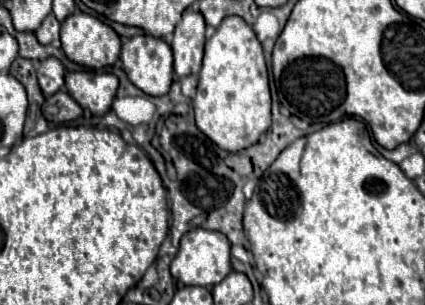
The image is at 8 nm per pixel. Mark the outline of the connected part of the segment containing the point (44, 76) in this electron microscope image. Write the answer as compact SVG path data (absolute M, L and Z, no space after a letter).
M54 56L42 60L40 66L38 66L38 70L36 70L36 74L38 74L40 88L42 88L42 92L44 92L46 96L56 94L56 92L64 86L66 70L64 70L62 62L60 62L58 58L54 58Z

